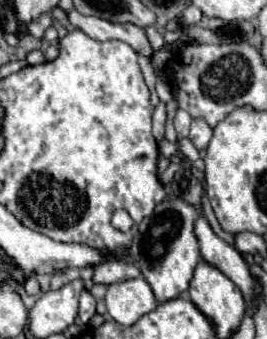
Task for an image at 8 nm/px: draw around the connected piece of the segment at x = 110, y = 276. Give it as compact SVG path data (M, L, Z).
M105 262L105 264L99 264L95 268L95 274L93 274L93 282L95 284L115 284L115 282L125 282L125 280L131 280L131 278L137 278L141 272L135 264L129 264L129 262Z

